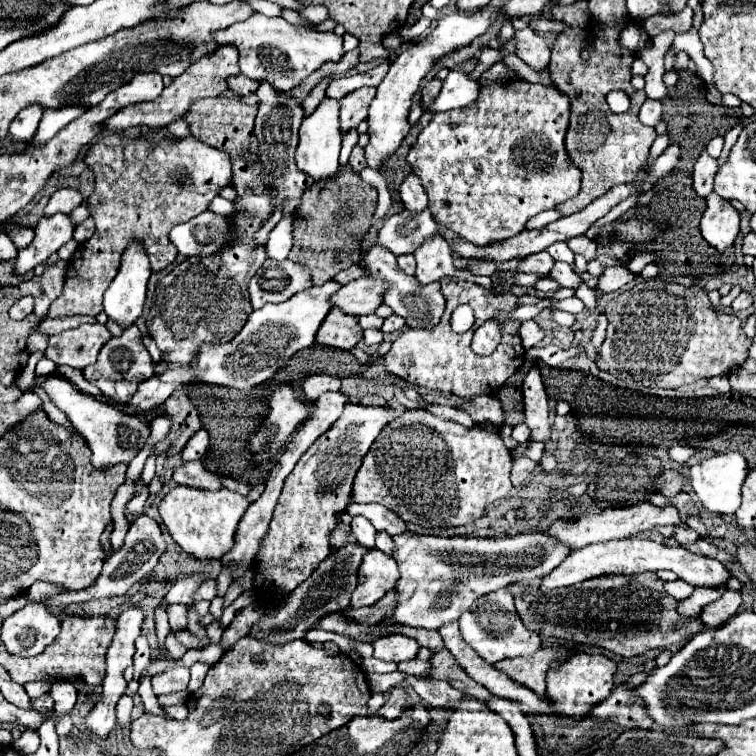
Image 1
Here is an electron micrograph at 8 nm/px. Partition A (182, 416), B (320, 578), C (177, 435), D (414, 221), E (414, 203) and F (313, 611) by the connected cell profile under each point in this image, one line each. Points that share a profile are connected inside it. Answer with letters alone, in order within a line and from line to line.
A C
B F
D
E

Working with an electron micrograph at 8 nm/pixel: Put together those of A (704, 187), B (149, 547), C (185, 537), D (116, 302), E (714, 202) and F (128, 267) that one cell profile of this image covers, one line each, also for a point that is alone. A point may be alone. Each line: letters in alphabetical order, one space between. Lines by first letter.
A
B
C
D F
E

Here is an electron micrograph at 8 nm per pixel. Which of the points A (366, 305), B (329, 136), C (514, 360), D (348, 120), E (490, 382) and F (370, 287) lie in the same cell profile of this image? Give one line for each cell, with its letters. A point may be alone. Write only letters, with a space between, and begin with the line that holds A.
A F
B
C E
D

